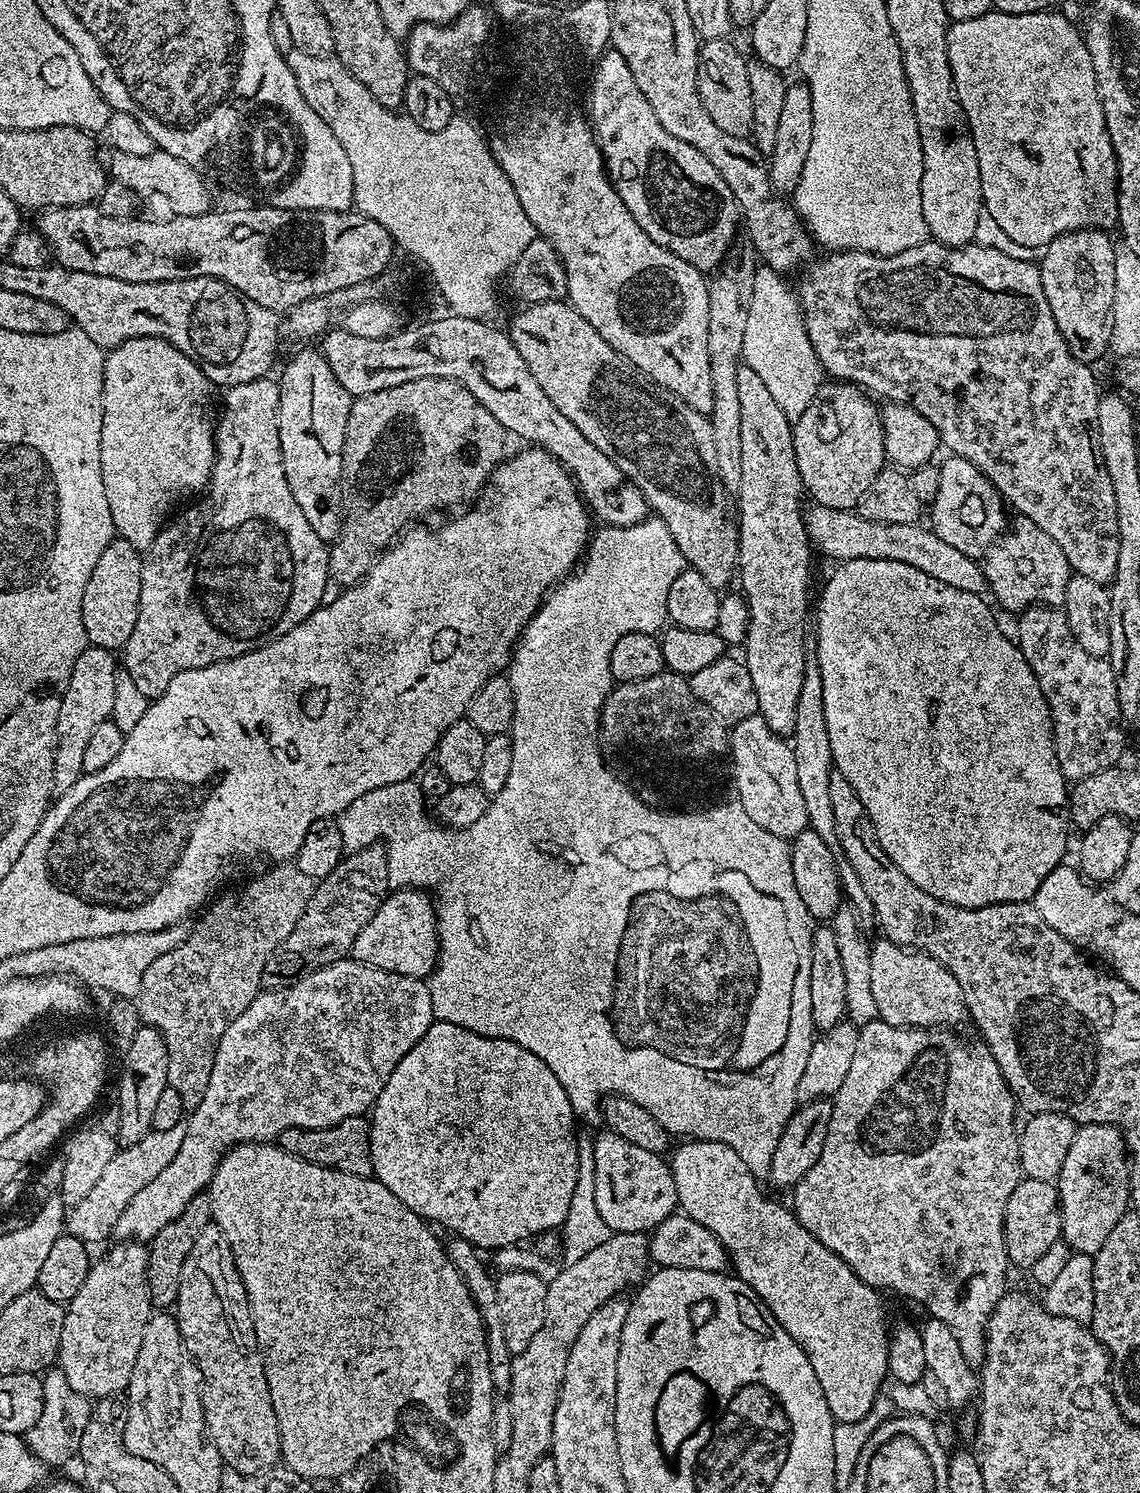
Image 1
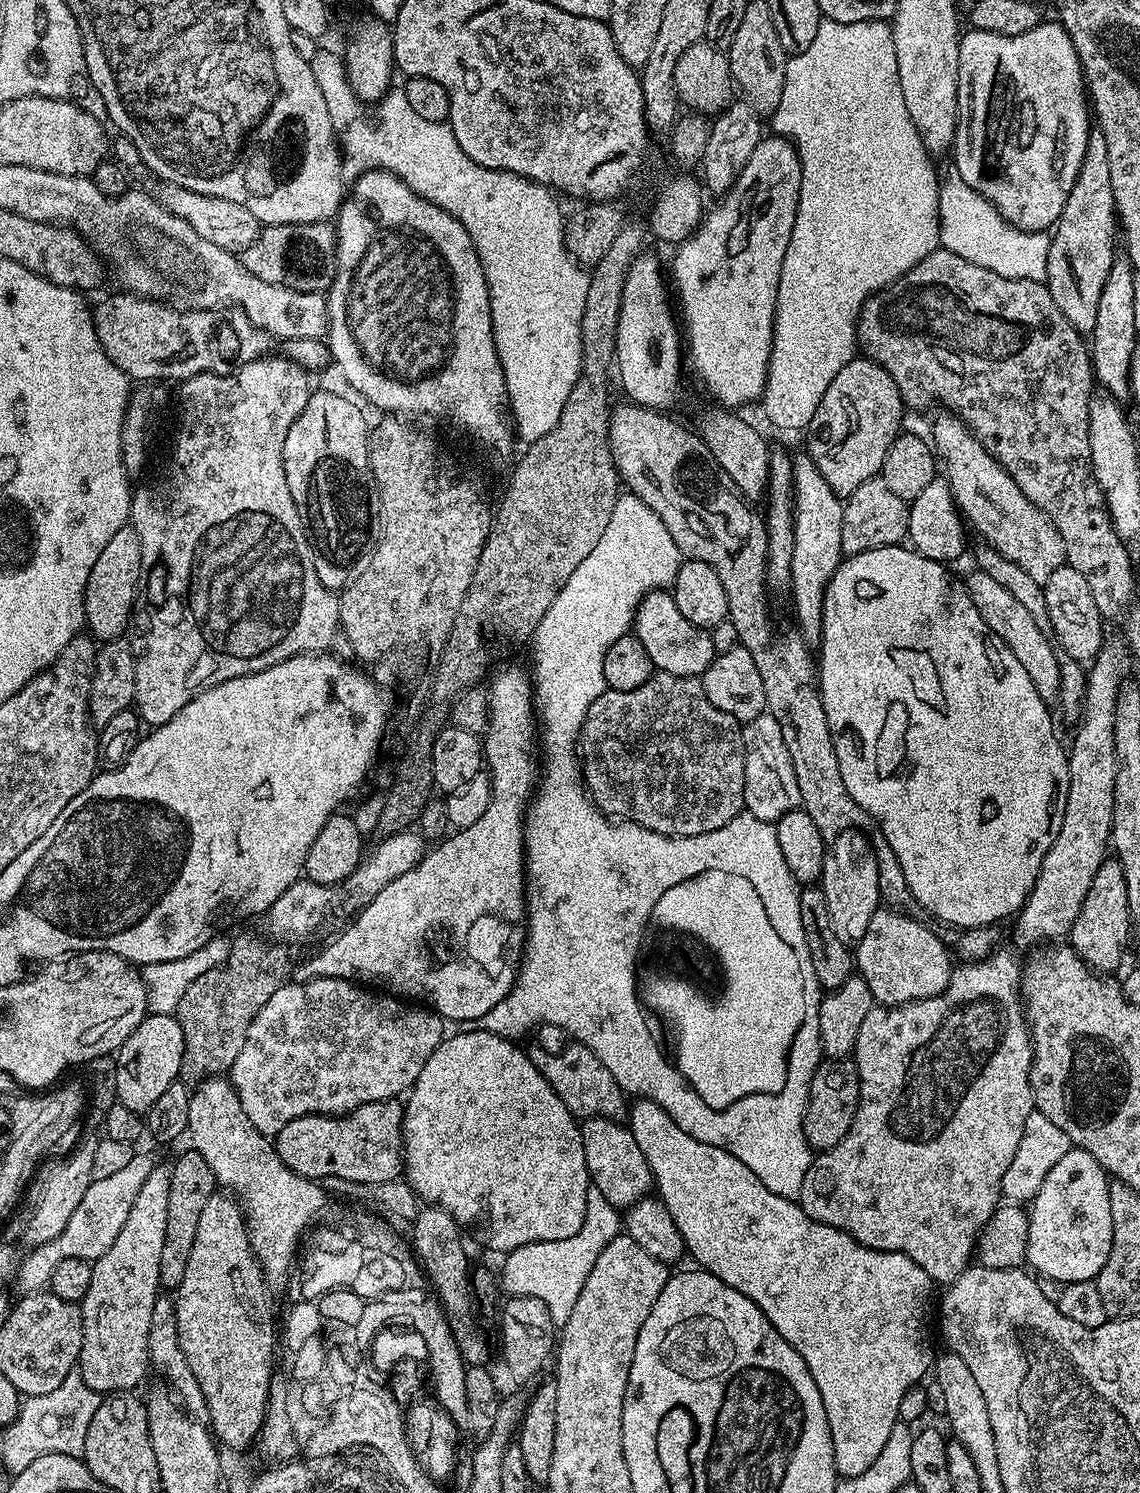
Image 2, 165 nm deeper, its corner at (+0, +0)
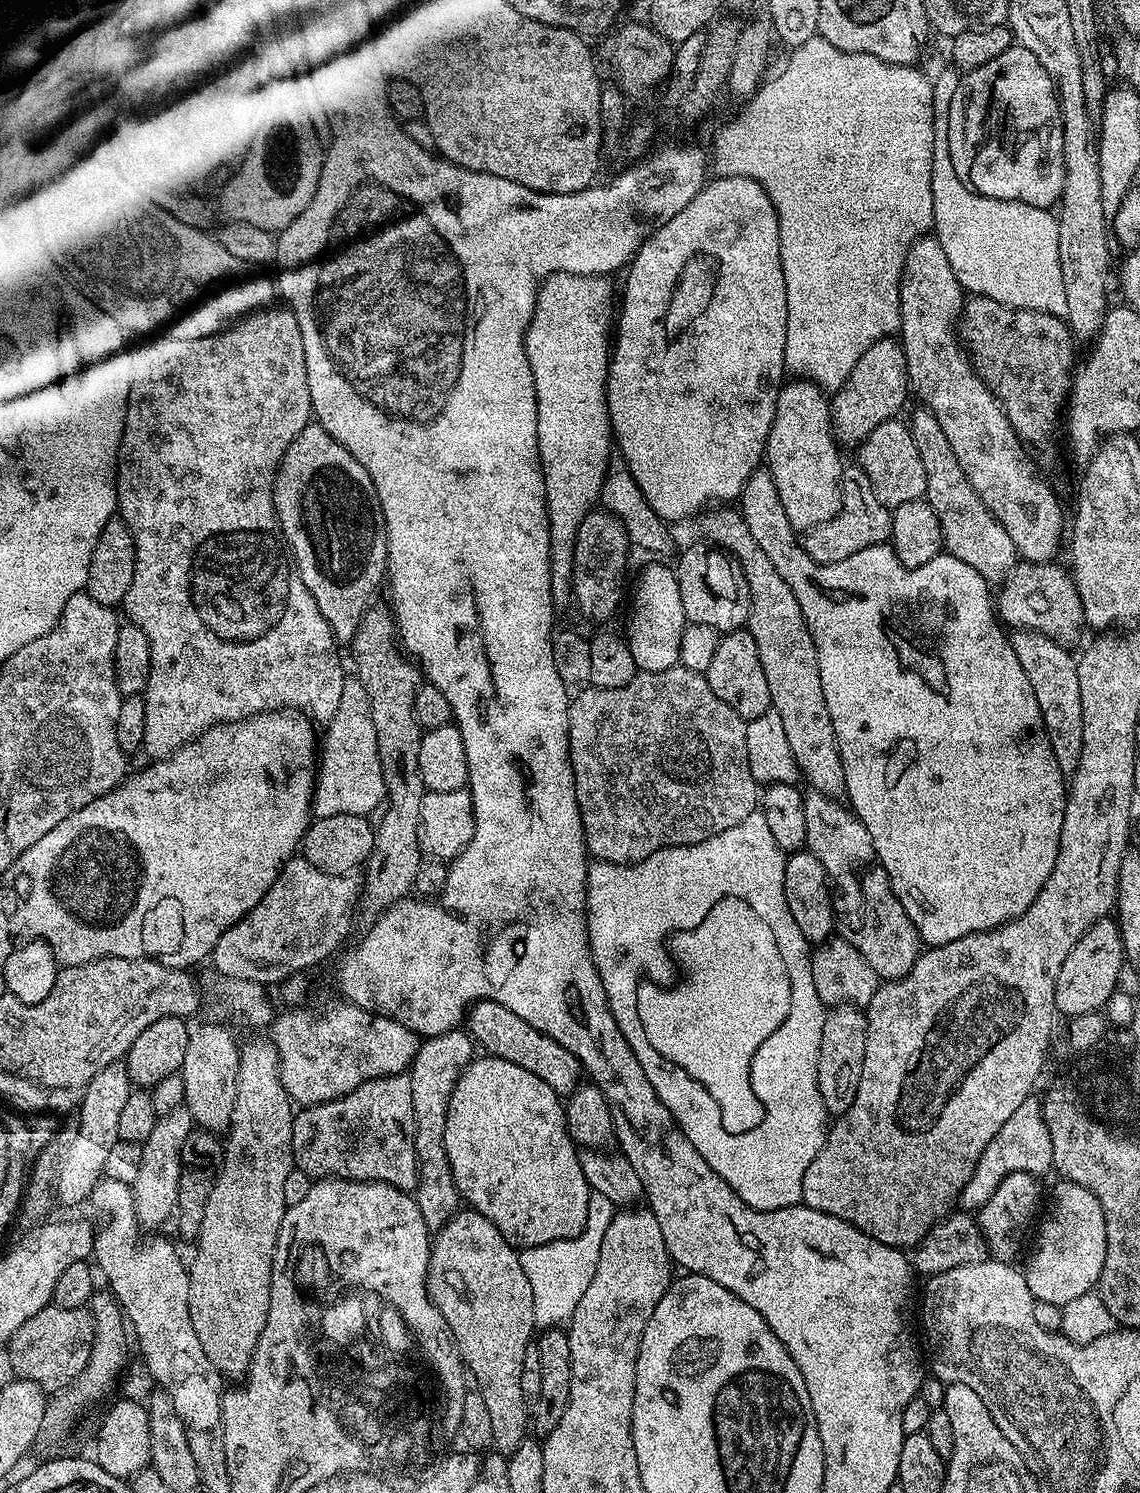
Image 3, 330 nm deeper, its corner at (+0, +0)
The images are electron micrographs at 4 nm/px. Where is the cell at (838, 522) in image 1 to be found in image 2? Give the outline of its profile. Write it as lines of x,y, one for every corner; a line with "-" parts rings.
980,569
972,572
969,580
966,580
966,587
986,626
990,626
990,630
994,630
994,634
998,634
1006,646
1010,646
1010,654
1022,662
1026,674
1030,674
1030,682
1034,682
1034,690
1038,690
1041,698
1045,702
1059,701
1061,657
1045,629
1040,628
1038,622
1034,622
1034,618
1022,607
1022,602
1015,600
990,574

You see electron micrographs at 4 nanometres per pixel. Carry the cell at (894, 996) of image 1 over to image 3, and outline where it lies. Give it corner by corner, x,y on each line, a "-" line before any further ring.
886,870
865,872
860,891
860,924
849,934
849,945
856,949
866,966
880,982
895,982
908,976
920,964
926,951
924,932
906,910
894,882

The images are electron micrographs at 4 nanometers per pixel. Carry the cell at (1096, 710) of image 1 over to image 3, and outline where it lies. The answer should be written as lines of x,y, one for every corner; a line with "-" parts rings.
931,426
925,428
925,432
919,433
919,438
922,459
926,466
926,495
938,510
947,547
955,556
962,558
962,562
970,562
970,566
978,570
985,584
1006,584
1018,570
1018,561
1014,554
1014,546
1010,546
1010,538
1006,538
1006,534
998,530
998,522
994,522
994,518
986,514
978,498
974,498
974,494
970,492
970,486
966,486
966,477
962,475
946,438
942,438
942,434

